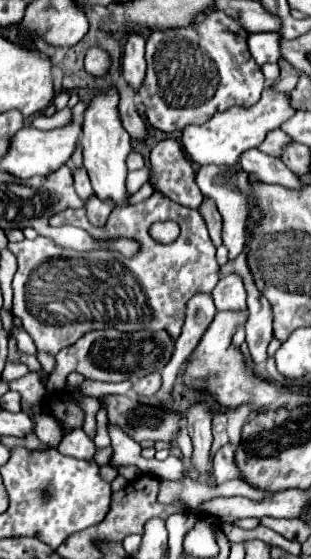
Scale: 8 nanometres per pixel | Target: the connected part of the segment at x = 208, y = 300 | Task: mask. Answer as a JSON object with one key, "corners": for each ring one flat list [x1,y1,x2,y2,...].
{"corners":[[197,292,187,302,187,318,183,324,183,332,175,342,173,356,161,370,162,386,161,390,155,394,161,404,165,404,171,398,169,394,179,368,187,361,187,356,191,356,191,352,197,348,199,340,203,338,203,332,209,328,215,314,217,314,217,308,213,304,213,298,205,292]]}

